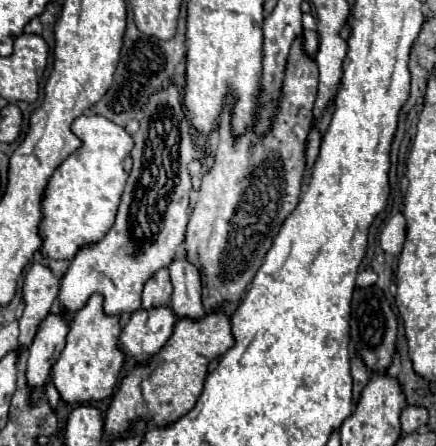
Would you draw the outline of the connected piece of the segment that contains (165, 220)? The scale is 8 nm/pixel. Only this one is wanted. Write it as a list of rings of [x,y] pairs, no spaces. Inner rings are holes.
[[[173,83],[165,85],[159,93],[153,93],[149,97],[149,103],[143,105],[143,117],[139,121],[139,131],[133,137],[135,137],[135,149],[131,153],[133,169],[129,173],[129,179],[127,179],[127,185],[125,185],[125,191],[121,197],[117,219],[101,241],[97,241],[91,247],[83,247],[77,253],[77,257],[71,261],[71,265],[63,277],[63,285],[59,291],[59,309],[65,315],[83,309],[93,293],[103,295],[103,309],[107,315],[121,317],[125,313],[137,311],[141,307],[141,293],[143,293],[145,281],[151,279],[159,269],[169,267],[169,263],[175,257],[177,247],[185,239],[185,227],[189,221],[189,215],[187,215],[189,193],[191,193],[191,177],[189,177],[187,165],[189,165],[189,161],[203,159],[205,155],[195,145],[191,125],[183,111],[181,93]]]

